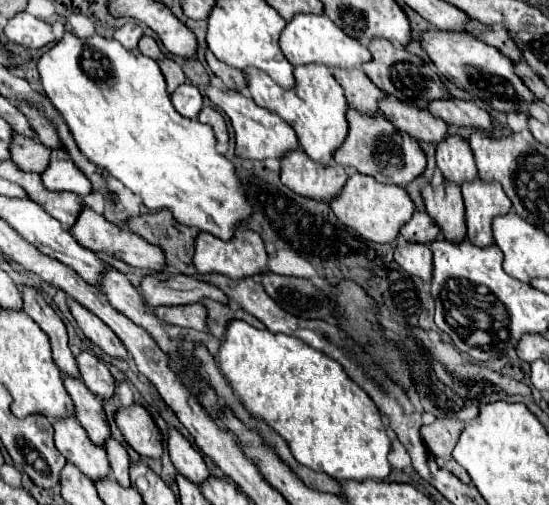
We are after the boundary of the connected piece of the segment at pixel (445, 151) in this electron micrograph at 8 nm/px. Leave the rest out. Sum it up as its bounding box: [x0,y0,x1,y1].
[437,137,477,185]

